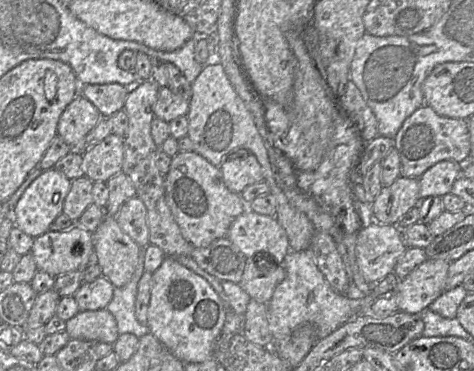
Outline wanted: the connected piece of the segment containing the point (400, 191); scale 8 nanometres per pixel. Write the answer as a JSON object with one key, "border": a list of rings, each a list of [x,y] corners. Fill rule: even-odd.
{"border":[[[399,176],[389,186],[383,186],[375,197],[372,212],[380,224],[397,225],[399,219],[420,202],[419,178]]]}

